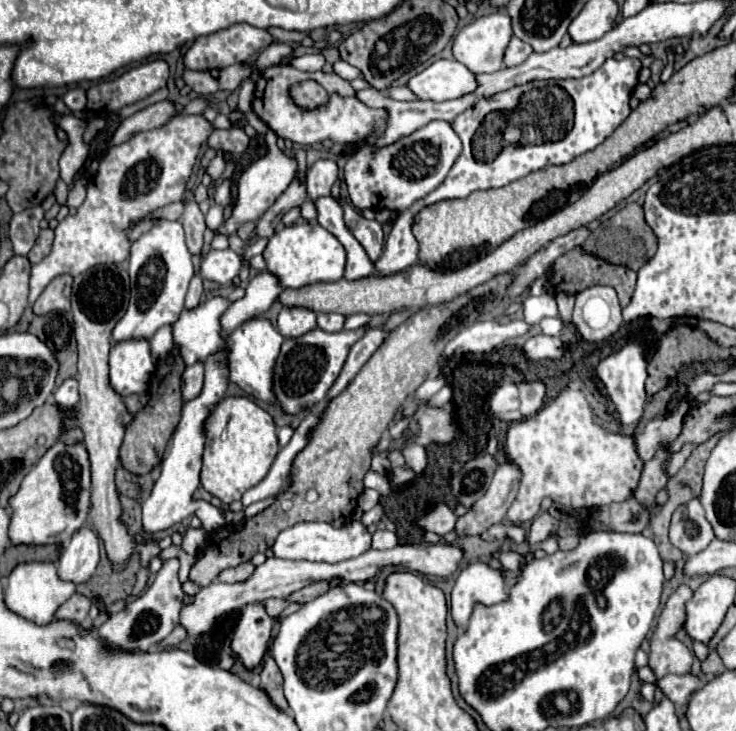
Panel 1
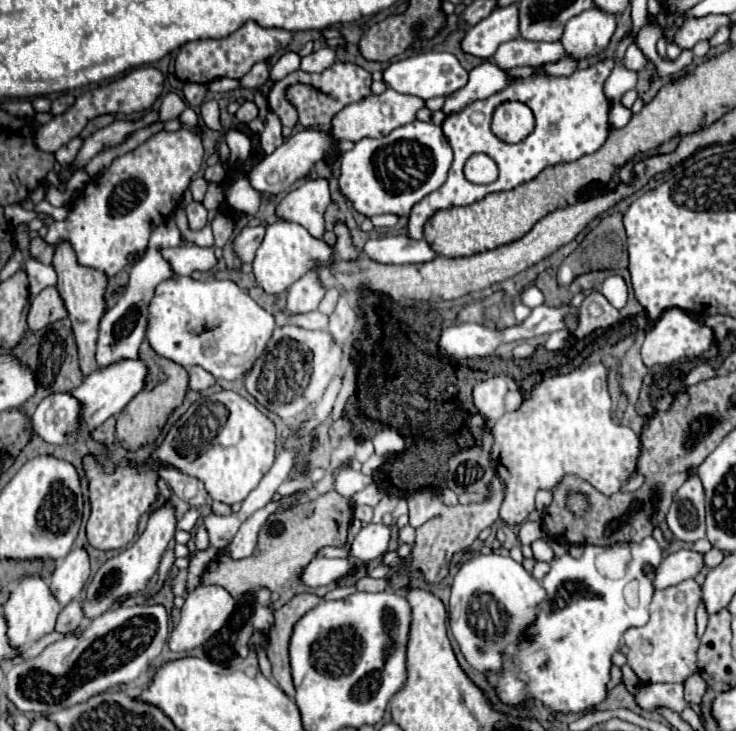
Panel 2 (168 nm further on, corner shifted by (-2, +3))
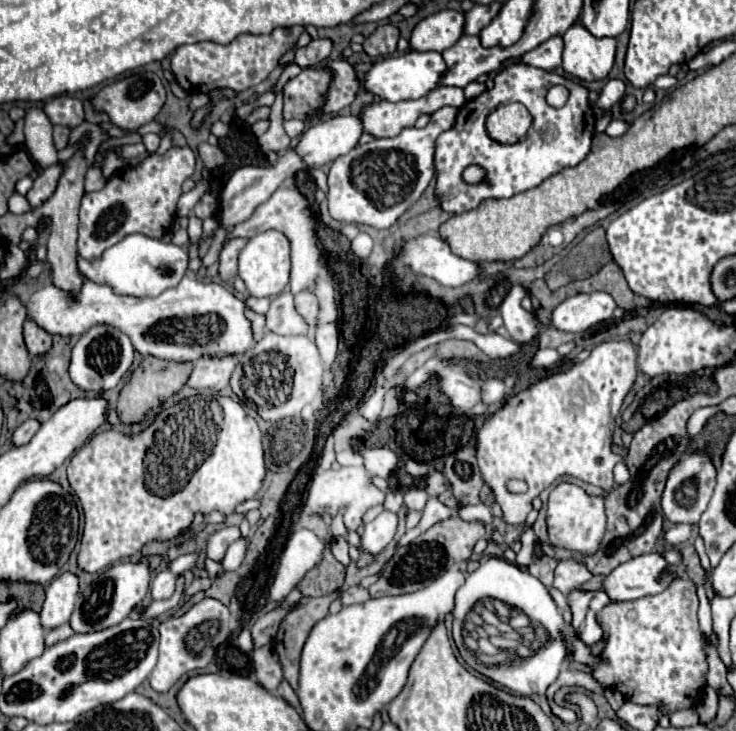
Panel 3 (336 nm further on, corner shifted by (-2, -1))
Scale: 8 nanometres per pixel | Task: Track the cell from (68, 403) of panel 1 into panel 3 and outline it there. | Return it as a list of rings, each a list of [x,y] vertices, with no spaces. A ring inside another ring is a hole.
[[[27,419],[21,427],[17,427],[17,431],[13,433],[13,443],[15,445],[27,445],[31,441],[31,437],[37,433],[37,429],[41,427],[41,423],[37,419]]]

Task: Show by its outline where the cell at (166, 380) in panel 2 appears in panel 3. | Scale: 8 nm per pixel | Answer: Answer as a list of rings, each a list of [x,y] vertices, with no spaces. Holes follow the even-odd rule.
[[[145,357],[141,361],[139,369],[125,383],[125,387],[119,395],[119,401],[117,401],[119,419],[125,425],[141,423],[151,409],[159,409],[163,405],[163,401],[167,401],[171,395],[179,393],[185,387],[191,371],[193,371],[191,363],[173,363],[173,361],[163,361],[163,359],[157,359],[157,357]]]

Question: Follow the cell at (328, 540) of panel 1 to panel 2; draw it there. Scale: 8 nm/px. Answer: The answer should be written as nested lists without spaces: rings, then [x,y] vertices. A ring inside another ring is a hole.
[[[367,523],[361,527],[357,537],[351,543],[351,557],[361,563],[373,561],[387,551],[389,545],[389,527],[385,523]]]

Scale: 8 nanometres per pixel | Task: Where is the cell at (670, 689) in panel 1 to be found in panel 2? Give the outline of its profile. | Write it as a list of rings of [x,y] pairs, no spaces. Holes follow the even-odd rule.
[[[679,683],[643,685],[639,689],[639,693],[635,695],[635,703],[645,711],[657,711],[661,707],[667,707],[667,709],[679,713],[685,707],[683,685],[679,685]]]

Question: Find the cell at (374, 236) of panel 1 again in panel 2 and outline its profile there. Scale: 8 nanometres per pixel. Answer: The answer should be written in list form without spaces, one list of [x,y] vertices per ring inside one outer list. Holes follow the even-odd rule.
[[[407,235],[371,239],[365,245],[365,255],[385,265],[427,263],[439,257],[437,251],[433,251],[425,239],[409,239]]]

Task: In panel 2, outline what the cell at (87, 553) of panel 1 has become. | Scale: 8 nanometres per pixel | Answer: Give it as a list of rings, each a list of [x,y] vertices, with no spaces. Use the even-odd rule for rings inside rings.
[[[73,549],[53,571],[49,589],[51,595],[65,607],[79,597],[85,581],[89,579],[89,555],[85,549]]]

